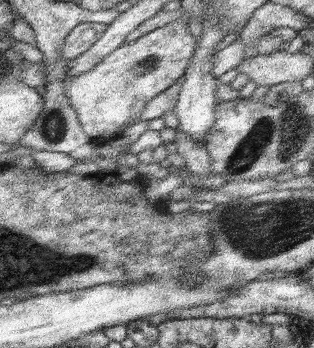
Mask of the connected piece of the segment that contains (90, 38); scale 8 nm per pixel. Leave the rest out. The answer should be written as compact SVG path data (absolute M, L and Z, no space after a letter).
M84 22L72 29L62 45L62 58L71 62L76 56L90 48L108 28L100 22Z

